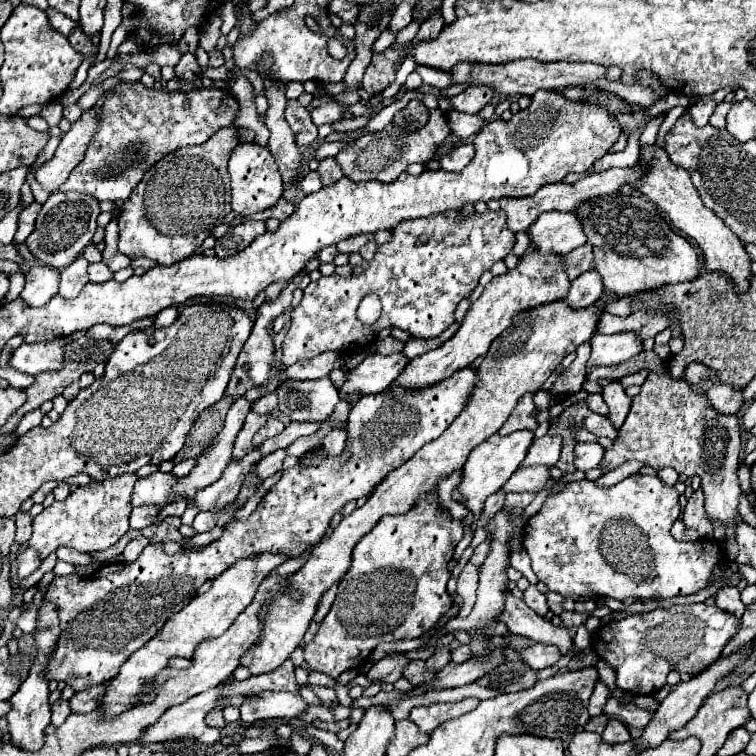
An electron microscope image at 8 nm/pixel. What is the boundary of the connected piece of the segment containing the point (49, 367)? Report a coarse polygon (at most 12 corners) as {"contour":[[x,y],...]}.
{"contour":[[72,335],[20,345],[10,367],[38,375],[58,371]]}

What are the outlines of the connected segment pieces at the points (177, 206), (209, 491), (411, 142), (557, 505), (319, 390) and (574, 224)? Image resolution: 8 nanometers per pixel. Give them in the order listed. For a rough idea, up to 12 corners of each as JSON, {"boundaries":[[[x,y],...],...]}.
{"boundaries":[[[238,131],[158,161],[118,215],[118,251],[172,265],[232,211]],[[252,449],[232,459],[214,485],[192,499],[200,511],[238,497],[262,453]],[[430,111],[416,133],[388,125],[346,145],[336,161],[352,181],[396,181],[428,163],[448,137]],[[658,475],[566,483],[528,519],[536,577],[574,601],[710,585]],[[328,377],[286,379],[278,409],[292,421],[324,421],[340,401]],[[542,213],[526,229],[534,249],[566,255],[586,243],[574,213]]]}

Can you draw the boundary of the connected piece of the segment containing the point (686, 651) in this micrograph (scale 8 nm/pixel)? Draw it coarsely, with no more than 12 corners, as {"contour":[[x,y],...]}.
{"contour":[[716,605],[600,625],[592,651],[618,689],[650,695],[696,675],[738,631]]}

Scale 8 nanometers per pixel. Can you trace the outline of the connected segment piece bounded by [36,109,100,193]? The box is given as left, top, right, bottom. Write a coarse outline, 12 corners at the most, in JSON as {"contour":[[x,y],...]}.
{"contour":[[94,109],[62,137],[54,157],[36,171],[54,193],[82,161],[98,129]]}

